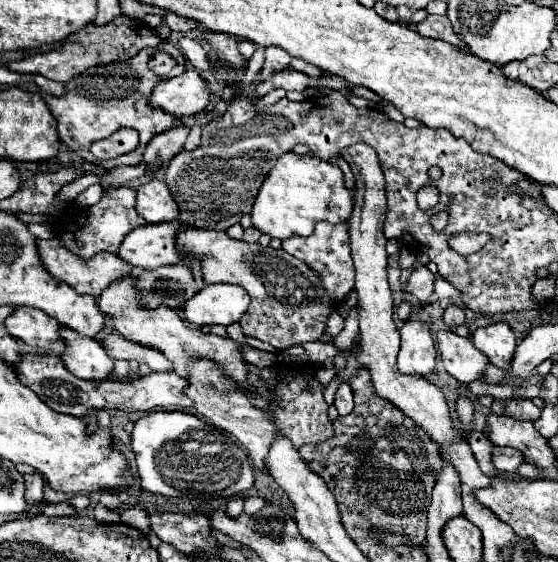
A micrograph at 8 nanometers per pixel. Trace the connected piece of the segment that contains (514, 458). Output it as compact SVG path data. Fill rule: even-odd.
M492 448L492 464L494 464L494 468L498 468L498 470L508 470L508 472L512 472L512 470L516 470L520 464L524 462L524 458L522 458L522 454L518 454L518 450L514 450L514 448Z

